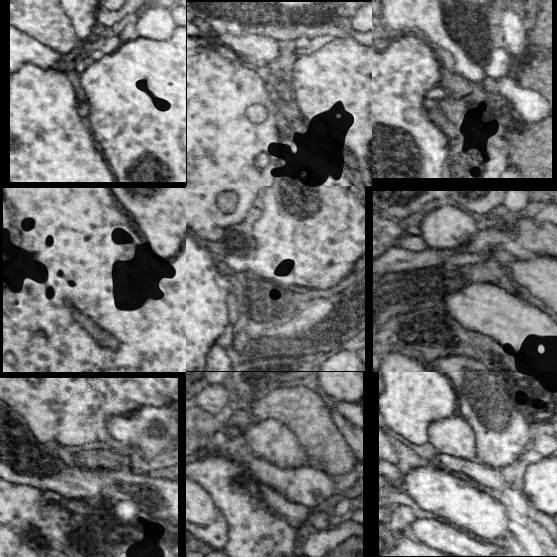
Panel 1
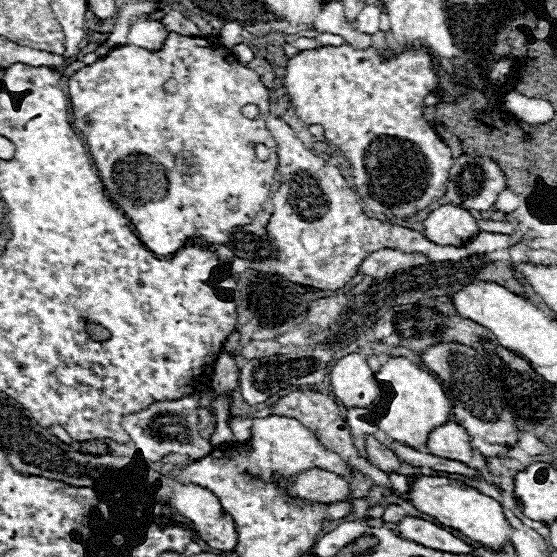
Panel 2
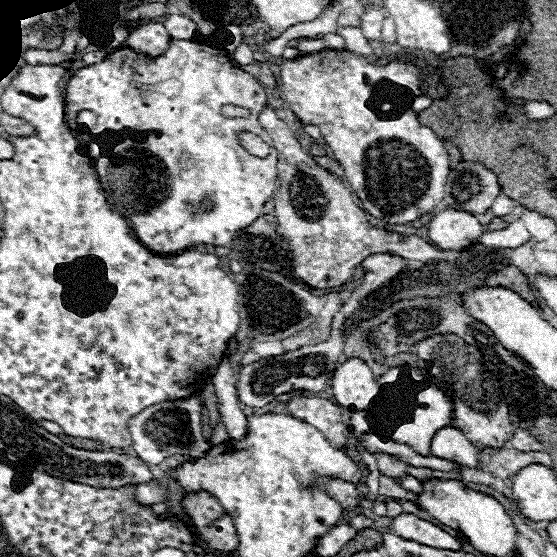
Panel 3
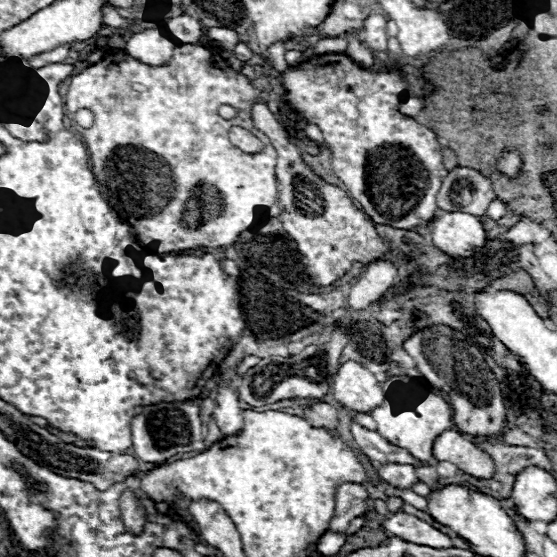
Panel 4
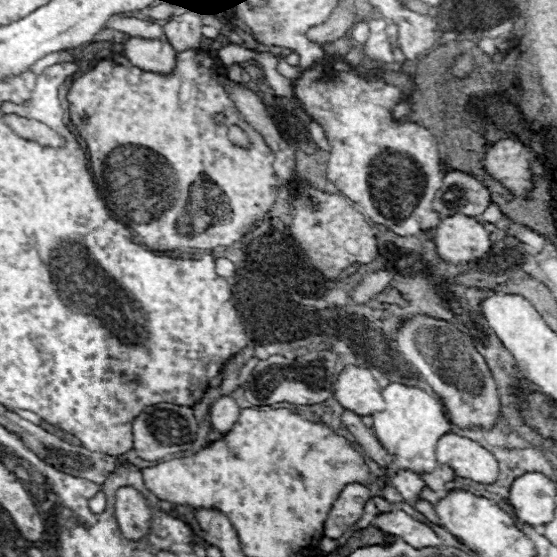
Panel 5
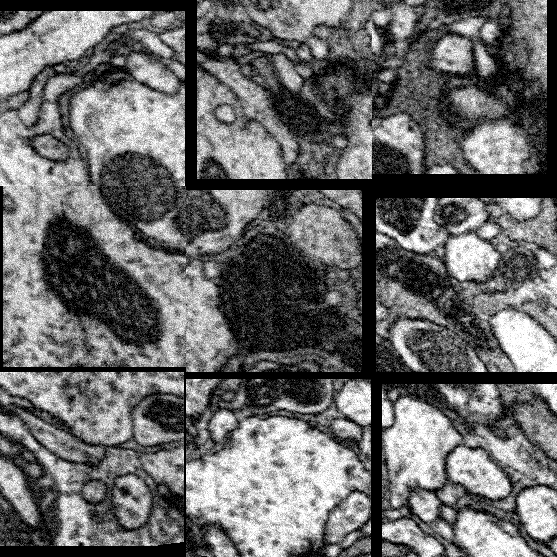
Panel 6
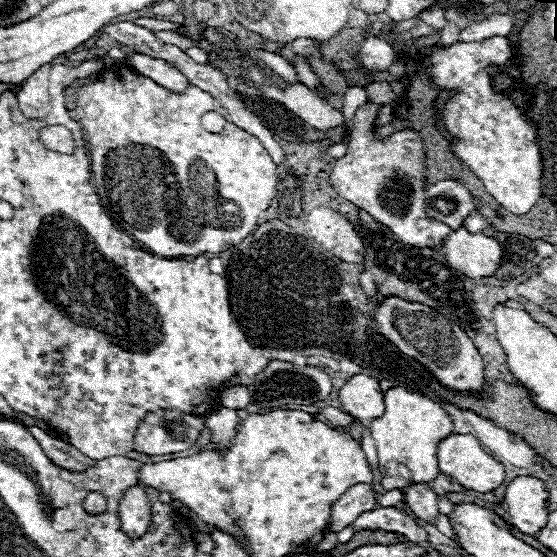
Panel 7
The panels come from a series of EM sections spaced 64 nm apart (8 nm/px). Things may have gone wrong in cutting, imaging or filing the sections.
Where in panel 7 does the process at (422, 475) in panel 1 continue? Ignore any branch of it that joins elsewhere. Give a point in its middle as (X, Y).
(484, 535)

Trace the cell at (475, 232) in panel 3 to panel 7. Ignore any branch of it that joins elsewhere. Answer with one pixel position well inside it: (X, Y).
(476, 255)

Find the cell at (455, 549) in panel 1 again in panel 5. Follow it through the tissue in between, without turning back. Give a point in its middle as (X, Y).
(418, 534)

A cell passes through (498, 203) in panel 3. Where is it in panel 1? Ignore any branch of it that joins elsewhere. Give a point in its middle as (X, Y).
(518, 197)

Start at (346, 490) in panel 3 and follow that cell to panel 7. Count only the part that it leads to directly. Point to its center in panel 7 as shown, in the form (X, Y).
(360, 498)

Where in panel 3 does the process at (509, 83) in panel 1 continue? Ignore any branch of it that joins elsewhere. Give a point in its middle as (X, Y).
(540, 111)

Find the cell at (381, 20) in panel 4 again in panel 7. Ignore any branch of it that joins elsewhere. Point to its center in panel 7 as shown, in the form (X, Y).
(379, 55)

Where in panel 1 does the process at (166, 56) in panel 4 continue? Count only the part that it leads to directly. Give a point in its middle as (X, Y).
(157, 24)

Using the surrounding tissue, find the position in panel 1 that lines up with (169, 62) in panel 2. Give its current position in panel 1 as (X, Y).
(178, 58)

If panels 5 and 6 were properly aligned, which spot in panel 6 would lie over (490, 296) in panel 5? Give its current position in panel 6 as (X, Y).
(495, 308)

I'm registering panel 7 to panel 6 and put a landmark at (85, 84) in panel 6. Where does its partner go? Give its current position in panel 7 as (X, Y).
(86, 74)

